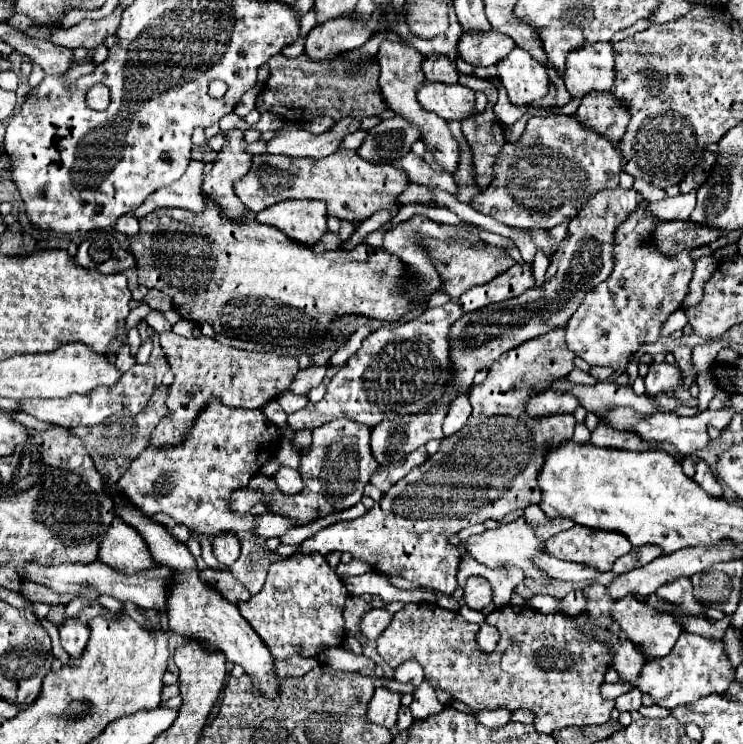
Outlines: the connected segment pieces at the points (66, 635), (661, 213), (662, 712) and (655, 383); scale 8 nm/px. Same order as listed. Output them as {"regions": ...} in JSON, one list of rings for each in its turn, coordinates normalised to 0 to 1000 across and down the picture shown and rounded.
{"regions":[[[[90,832],[87,840],[79,845],[79,853],[82,853],[82,867],[90,875],[90,880],[109,883],[120,859],[120,845],[98,832]]],[[[935,257],[873,273],[868,278],[868,286],[873,292],[884,292],[884,297],[925,297],[933,281],[935,281]]],[[[864,948],[859,956],[867,964],[878,966],[895,965],[903,960],[902,954],[895,953],[892,950],[887,950],[886,948],[878,948],[878,949]]],[[[876,488],[873,501],[868,507],[871,531],[887,531],[898,526],[908,526],[914,520],[917,499],[900,488]]]]}

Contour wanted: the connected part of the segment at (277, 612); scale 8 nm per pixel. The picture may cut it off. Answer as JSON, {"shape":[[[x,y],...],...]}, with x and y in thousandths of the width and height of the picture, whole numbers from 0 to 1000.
{"shape":[[[421,743],[370,754],[362,762],[354,792],[319,816],[341,848],[357,862],[365,880],[378,888],[389,880],[424,883],[435,867],[459,867],[464,859],[462,810],[467,802],[470,794],[459,776],[440,759],[437,749]]]}

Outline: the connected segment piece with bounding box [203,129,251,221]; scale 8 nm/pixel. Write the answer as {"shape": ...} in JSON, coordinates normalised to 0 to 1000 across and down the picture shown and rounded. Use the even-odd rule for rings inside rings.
{"shape":[[[308,176],[306,195],[300,203],[292,206],[289,224],[276,235],[273,257],[284,270],[297,276],[297,286],[308,297],[324,297],[332,289],[330,276],[314,257],[314,249],[330,238],[338,224],[338,208],[330,206],[330,187],[327,176]]]}

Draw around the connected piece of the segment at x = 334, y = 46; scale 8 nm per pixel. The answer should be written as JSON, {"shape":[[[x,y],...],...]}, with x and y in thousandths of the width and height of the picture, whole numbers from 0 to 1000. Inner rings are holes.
{"shape":[[[454,23],[435,34],[419,39],[410,50],[410,74],[421,82],[448,79],[464,69],[480,66],[494,58],[507,36],[510,23],[478,26],[478,23]]]}

